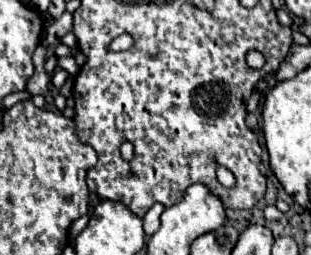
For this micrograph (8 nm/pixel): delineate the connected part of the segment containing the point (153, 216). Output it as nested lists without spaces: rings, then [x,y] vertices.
[[[154,204],[148,212],[148,228],[144,228],[146,232],[156,232],[160,228],[160,214],[162,214],[164,206],[162,204]]]

